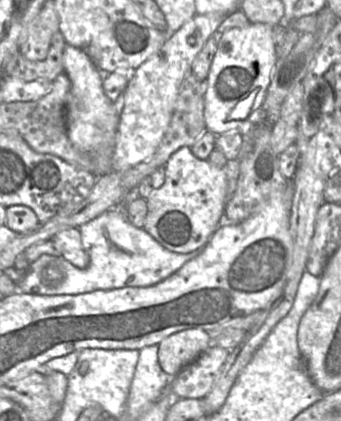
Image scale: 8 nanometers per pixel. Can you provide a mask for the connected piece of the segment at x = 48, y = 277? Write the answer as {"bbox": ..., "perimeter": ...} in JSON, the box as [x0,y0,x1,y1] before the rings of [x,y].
{"bbox":[18,207,203,296],"perimeter":[[[124,207],[106,210],[79,227],[83,247],[90,257],[89,265],[80,269],[62,256],[42,255],[18,281],[18,291],[34,296],[79,295],[97,290],[153,286],[197,257],[203,250],[181,254],[165,249],[147,231],[133,226]]]}

